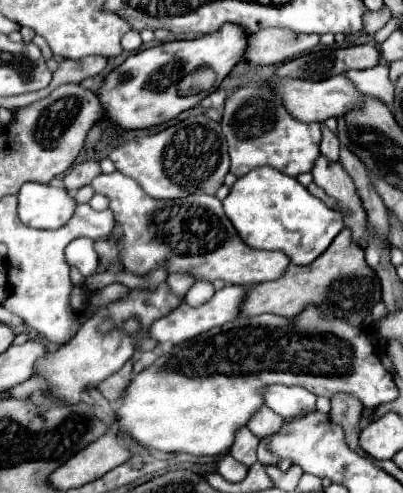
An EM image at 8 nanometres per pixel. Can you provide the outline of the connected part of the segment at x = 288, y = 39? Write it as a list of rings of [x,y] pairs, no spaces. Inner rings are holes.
[[[265,28],[249,36],[249,48],[245,52],[245,62],[249,64],[281,64],[287,58],[293,58],[305,50],[311,50],[319,44],[315,34],[297,34],[287,32],[287,28]]]

